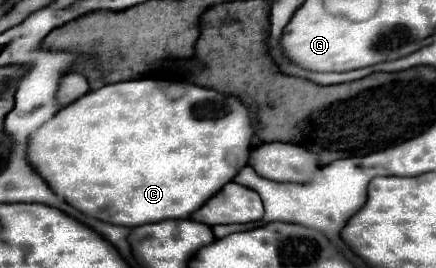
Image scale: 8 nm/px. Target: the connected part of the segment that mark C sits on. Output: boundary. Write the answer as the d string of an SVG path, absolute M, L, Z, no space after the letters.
M127 80L87 92L77 102L61 108L49 122L33 132L27 162L69 206L97 220L117 226L143 226L145 222L189 218L209 196L221 190L247 166L253 118L239 98L187 82Z

